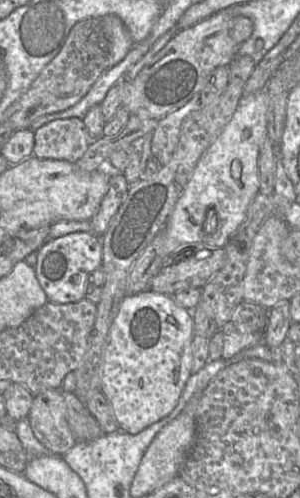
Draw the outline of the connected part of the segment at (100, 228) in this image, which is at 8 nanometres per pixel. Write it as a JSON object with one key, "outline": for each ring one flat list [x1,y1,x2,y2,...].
{"outline":[[108,161,100,165,98,169,110,174,108,191,103,197,99,209,91,219,93,232,101,237,125,198,129,182,123,172,114,168]]}

